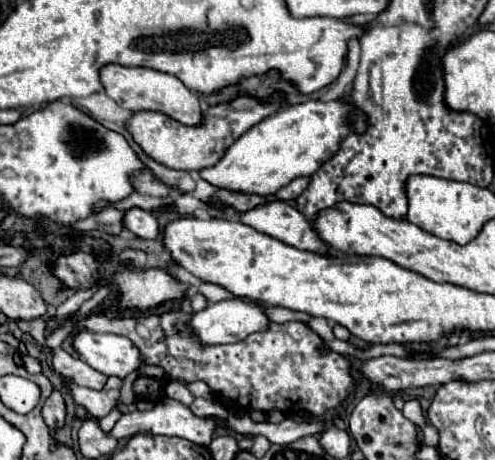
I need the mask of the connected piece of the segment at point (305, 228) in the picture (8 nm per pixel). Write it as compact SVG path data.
M208 198L206 202L208 202L212 208L222 210L226 218L230 218L230 216L240 216L240 220L242 220L244 224L248 224L248 226L252 226L254 230L258 230L258 232L262 232L262 234L268 234L268 236L272 236L272 238L276 238L276 240L280 240L280 242L284 242L284 244L296 246L296 248L300 248L300 250L310 250L310 252L322 252L322 254L328 252L328 246L318 238L318 234L314 232L312 224L310 224L294 206L290 206L290 204L284 202L284 200L270 200L270 202L264 202L264 204L254 206L254 210L246 210L246 212L238 212L238 210L234 210L232 206L220 202L218 198Z

